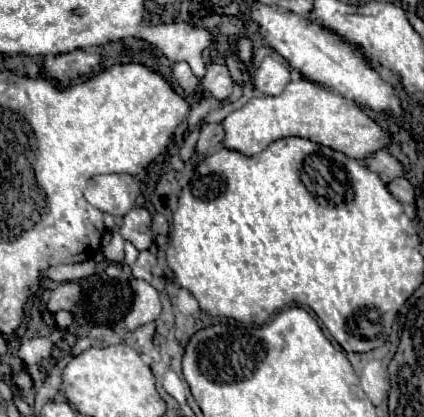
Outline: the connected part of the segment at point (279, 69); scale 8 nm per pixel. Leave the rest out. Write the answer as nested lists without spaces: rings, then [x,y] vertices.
[[[267,56],[257,68],[249,70],[255,88],[265,96],[277,96],[291,80],[289,68],[275,56]]]

